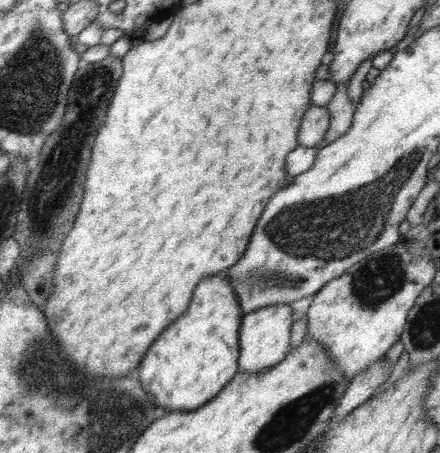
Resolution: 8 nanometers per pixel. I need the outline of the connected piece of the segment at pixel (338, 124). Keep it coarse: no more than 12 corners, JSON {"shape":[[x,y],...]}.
{"shape":[[347,83],[336,86],[326,104],[329,130],[315,149],[324,148],[349,129],[354,103]]}

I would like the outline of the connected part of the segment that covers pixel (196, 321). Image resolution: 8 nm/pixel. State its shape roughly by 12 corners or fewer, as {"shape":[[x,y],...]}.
{"shape":[[225,271],[149,346],[136,378],[188,412],[239,370],[241,308]]}

